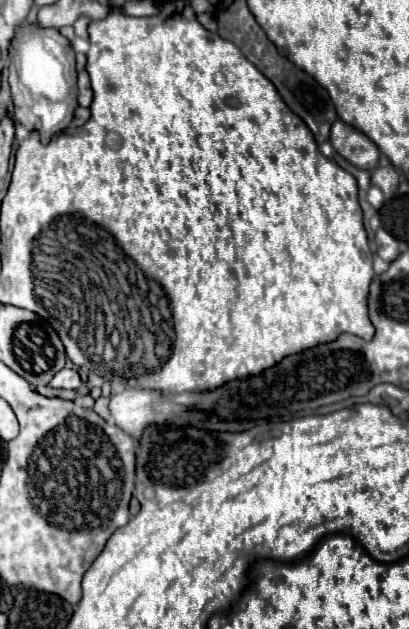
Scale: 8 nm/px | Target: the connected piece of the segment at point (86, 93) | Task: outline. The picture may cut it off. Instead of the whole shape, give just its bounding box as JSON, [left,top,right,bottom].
[79,70,93,106]

